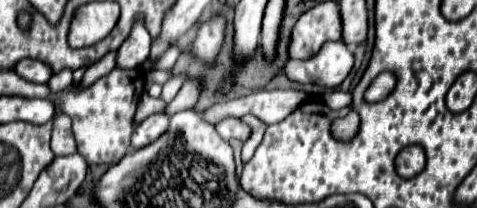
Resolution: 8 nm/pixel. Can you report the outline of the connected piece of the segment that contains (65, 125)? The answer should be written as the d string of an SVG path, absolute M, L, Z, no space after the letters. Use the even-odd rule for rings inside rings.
M59 113L53 119L51 149L55 155L71 155L77 151L77 145L73 141L73 133L71 133L71 121L69 121L69 117L65 117L65 113Z

